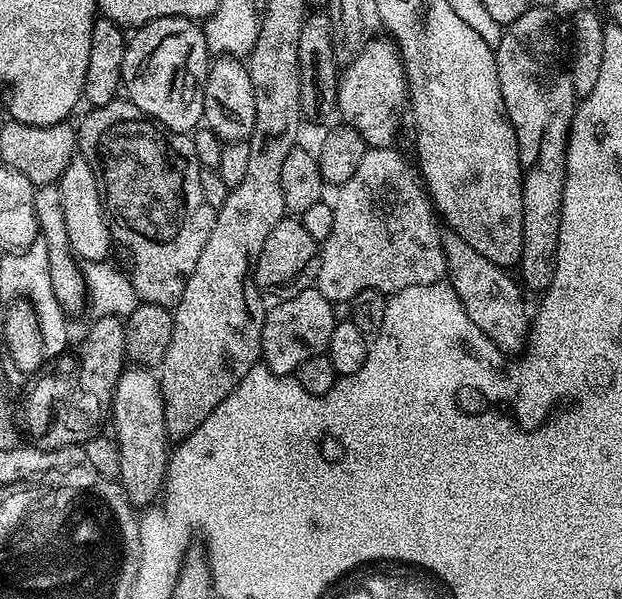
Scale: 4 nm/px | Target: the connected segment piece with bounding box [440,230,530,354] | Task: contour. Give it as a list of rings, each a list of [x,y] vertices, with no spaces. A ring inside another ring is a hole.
[[[441,231],[440,241],[446,254],[447,283],[451,284],[454,294],[458,294],[466,314],[470,314],[470,322],[474,322],[474,326],[478,326],[478,330],[482,330],[482,334],[493,340],[504,353],[519,353],[525,347],[530,327],[530,312],[524,309],[525,293],[521,285],[513,277],[512,281],[500,265],[478,254],[478,250],[458,233]]]

